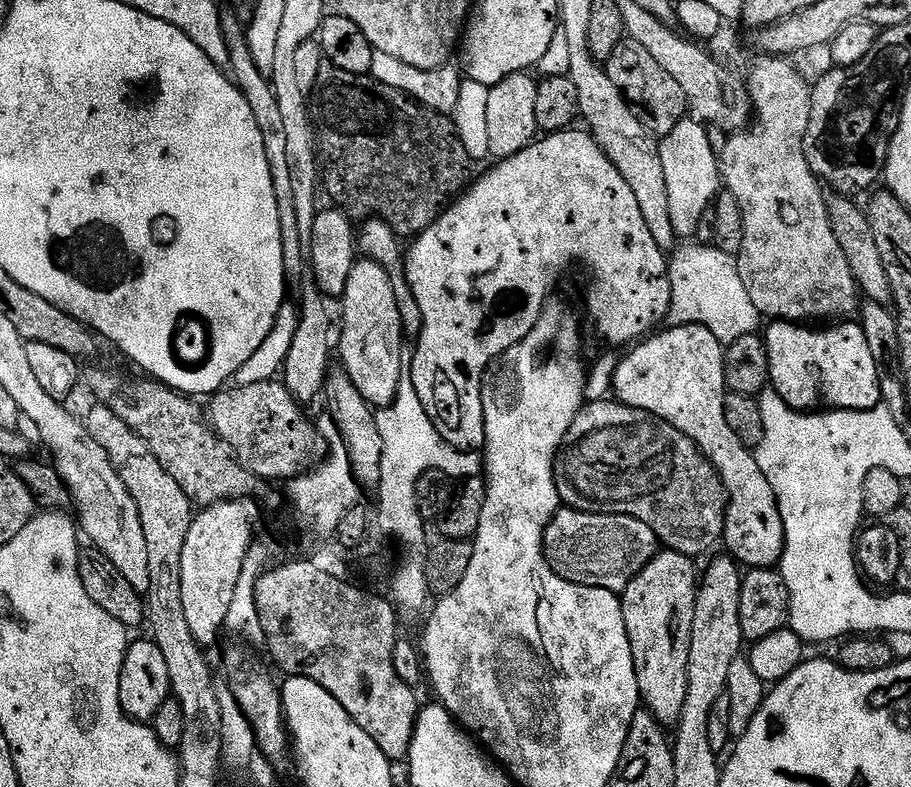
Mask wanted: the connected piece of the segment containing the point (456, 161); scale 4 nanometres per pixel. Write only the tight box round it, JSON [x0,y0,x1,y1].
[314,71,474,238]

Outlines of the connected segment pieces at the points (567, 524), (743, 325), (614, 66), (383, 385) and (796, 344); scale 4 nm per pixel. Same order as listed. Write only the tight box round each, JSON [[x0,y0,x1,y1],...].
[[544,507,661,594],[666,246,762,345],[606,39,689,136],[338,259,406,409],[762,320,881,413]]

